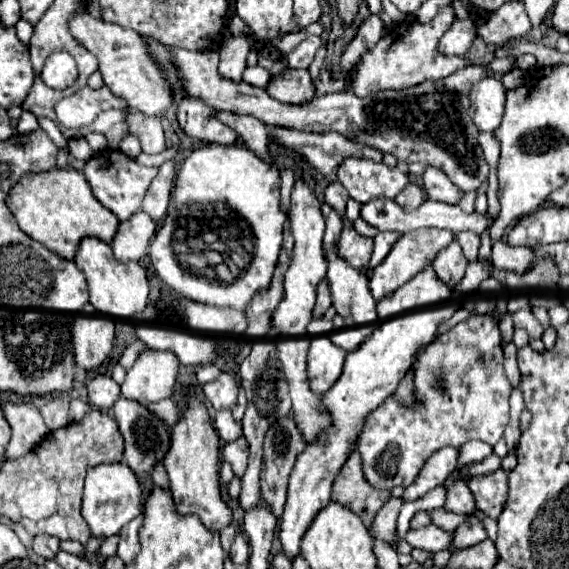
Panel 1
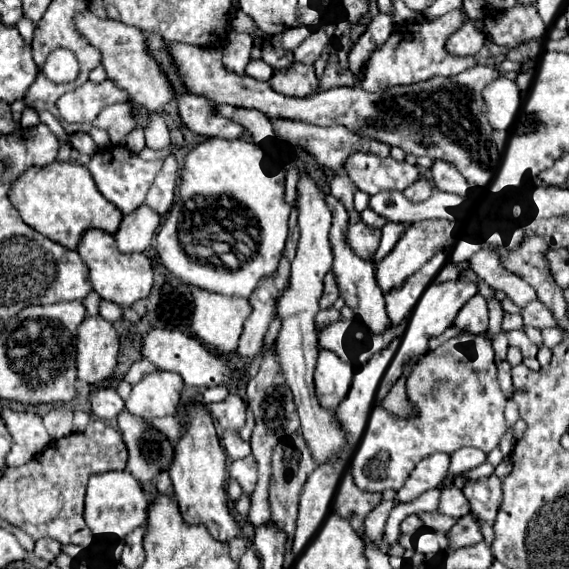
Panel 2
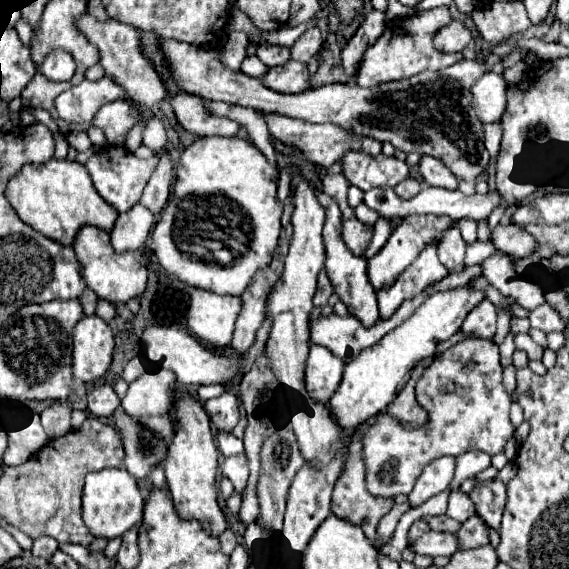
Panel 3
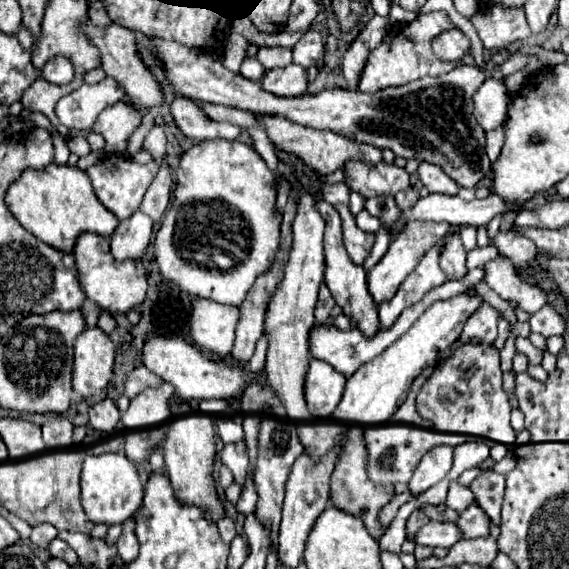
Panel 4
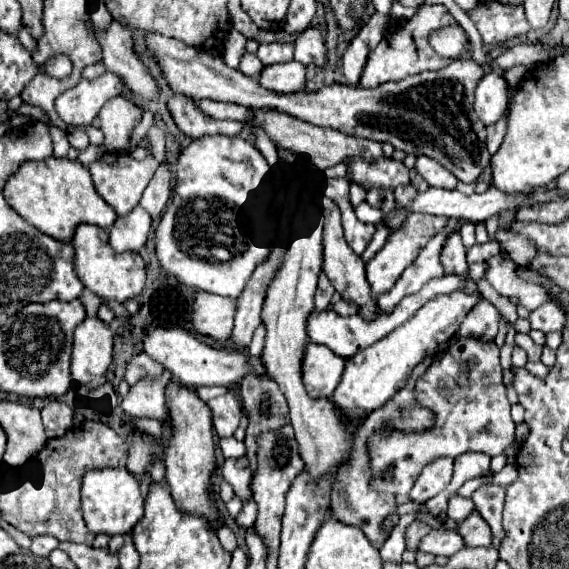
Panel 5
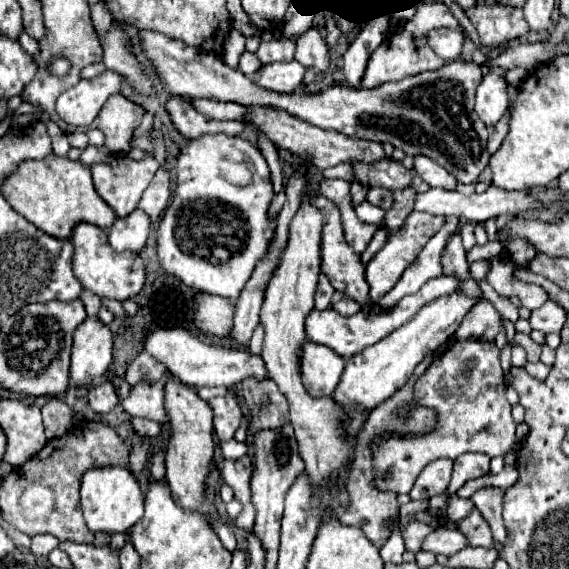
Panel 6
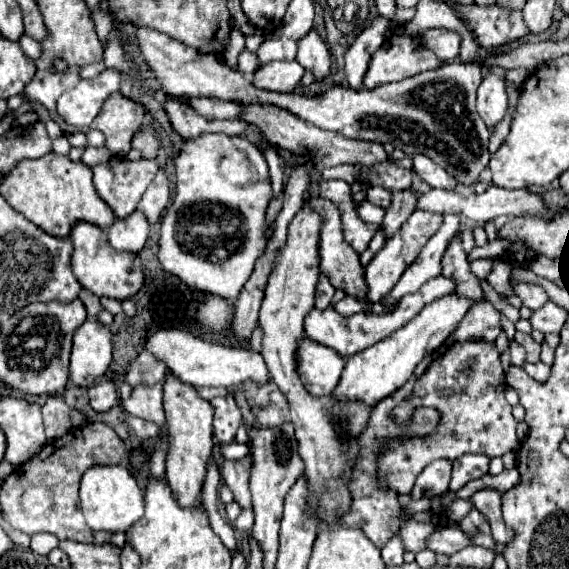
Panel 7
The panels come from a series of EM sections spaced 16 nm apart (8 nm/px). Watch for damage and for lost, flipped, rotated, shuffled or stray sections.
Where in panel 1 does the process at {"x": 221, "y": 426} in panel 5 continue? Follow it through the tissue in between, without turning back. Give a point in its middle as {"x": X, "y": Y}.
{"x": 223, "y": 395}

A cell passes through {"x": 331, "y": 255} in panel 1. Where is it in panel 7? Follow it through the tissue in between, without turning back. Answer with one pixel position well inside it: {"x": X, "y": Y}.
{"x": 340, "y": 264}

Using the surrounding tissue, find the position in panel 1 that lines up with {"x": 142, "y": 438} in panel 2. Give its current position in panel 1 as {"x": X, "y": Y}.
{"x": 138, "y": 426}

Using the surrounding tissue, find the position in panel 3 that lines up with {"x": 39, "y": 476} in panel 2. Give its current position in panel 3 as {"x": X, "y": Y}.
{"x": 37, "y": 475}

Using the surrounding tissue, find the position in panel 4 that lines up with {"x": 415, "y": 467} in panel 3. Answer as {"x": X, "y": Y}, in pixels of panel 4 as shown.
{"x": 414, "y": 455}

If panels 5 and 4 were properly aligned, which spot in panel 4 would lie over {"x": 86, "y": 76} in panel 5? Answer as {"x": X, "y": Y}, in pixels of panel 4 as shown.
{"x": 86, "y": 80}

